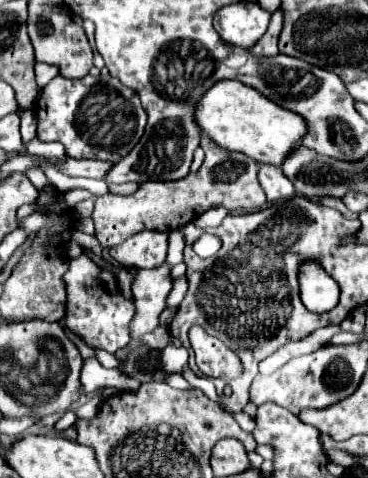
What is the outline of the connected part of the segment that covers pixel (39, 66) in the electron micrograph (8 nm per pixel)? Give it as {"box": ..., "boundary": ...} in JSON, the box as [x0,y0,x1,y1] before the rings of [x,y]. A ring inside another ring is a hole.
{"box":[34,62,59,89],"boundary":[[[36,62],[34,72],[37,85],[40,89],[44,88],[51,81],[51,79],[55,77],[55,75],[59,75],[57,67],[47,65],[47,63],[43,62]]]}

